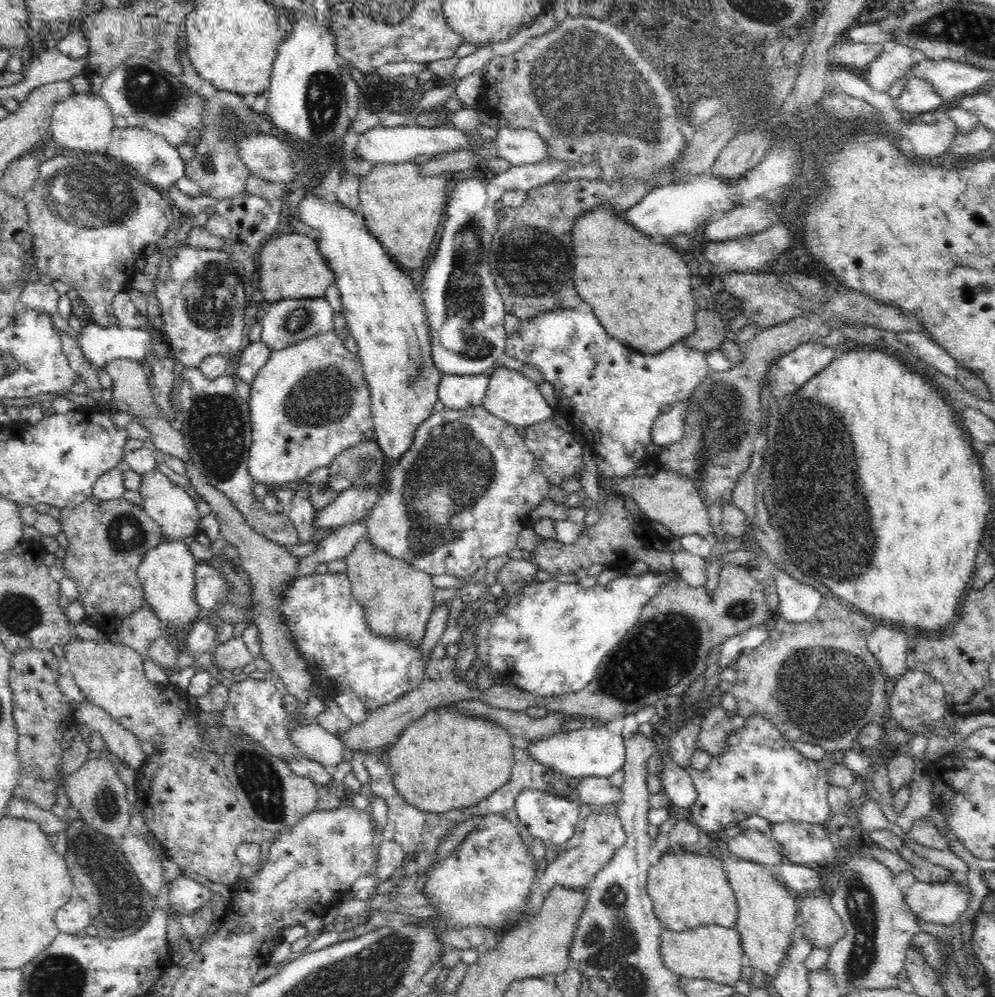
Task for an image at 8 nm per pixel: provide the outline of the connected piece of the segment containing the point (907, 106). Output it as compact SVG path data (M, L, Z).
M909 77L904 92L900 98L894 100L895 108L901 112L924 113L933 111L941 114L941 108L944 105L942 95L932 87L928 81Z

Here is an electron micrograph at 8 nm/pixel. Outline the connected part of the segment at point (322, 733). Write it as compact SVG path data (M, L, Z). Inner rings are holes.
M301 722L291 731L291 740L304 757L315 760L332 770L344 761L344 747L335 734L326 732L320 725Z

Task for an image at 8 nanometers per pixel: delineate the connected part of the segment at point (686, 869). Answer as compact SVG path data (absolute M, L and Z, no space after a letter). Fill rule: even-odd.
M673 851L661 856L658 864L648 870L647 893L652 899L655 915L674 932L698 926L718 925L734 928L738 918L735 892L727 880L724 866L695 852Z

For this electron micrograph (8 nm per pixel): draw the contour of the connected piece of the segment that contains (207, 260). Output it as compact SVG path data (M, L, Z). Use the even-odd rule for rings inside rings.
M186 244L172 249L160 260L159 271L154 283L164 330L168 335L165 343L172 350L178 362L194 368L212 354L222 355L228 361L243 350L242 343L246 338L244 334L246 294L240 288L240 278L232 265L232 256L223 251L196 249Z

